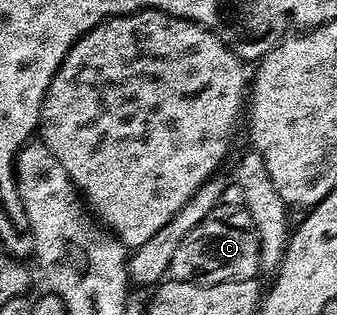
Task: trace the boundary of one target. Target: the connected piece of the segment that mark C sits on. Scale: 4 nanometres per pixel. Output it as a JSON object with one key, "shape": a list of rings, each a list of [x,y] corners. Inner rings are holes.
{"shape":[[[217,208],[185,240],[181,248],[173,252],[169,271],[170,277],[177,282],[192,282],[198,286],[212,286],[233,280],[249,280],[260,273],[259,237],[253,220],[246,210]]]}

